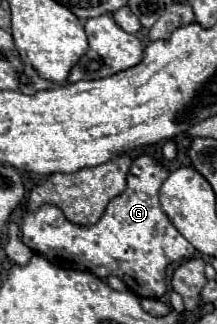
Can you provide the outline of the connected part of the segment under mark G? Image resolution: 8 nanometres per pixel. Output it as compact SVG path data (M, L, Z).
M140 154L130 166L126 190L110 200L94 226L70 224L62 212L52 212L52 206L46 204L32 214L24 214L22 242L58 268L84 270L102 280L114 274L136 296L162 298L166 292L166 266L182 258L192 258L196 252L160 206L158 192L168 174L164 164Z

